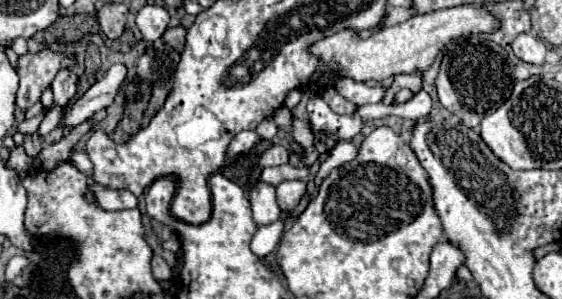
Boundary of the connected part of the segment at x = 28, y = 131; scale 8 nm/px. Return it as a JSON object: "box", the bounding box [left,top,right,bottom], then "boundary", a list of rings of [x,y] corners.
{"box":[16,109,50,135],"boundary":[[[44,109],[44,111],[42,111],[42,115],[22,121],[22,123],[18,125],[18,129],[16,129],[16,131],[18,131],[18,133],[22,133],[22,135],[34,135],[34,133],[38,131],[38,125],[40,125],[40,121],[44,119],[44,115],[46,115],[48,111],[50,111],[50,109]]]}

